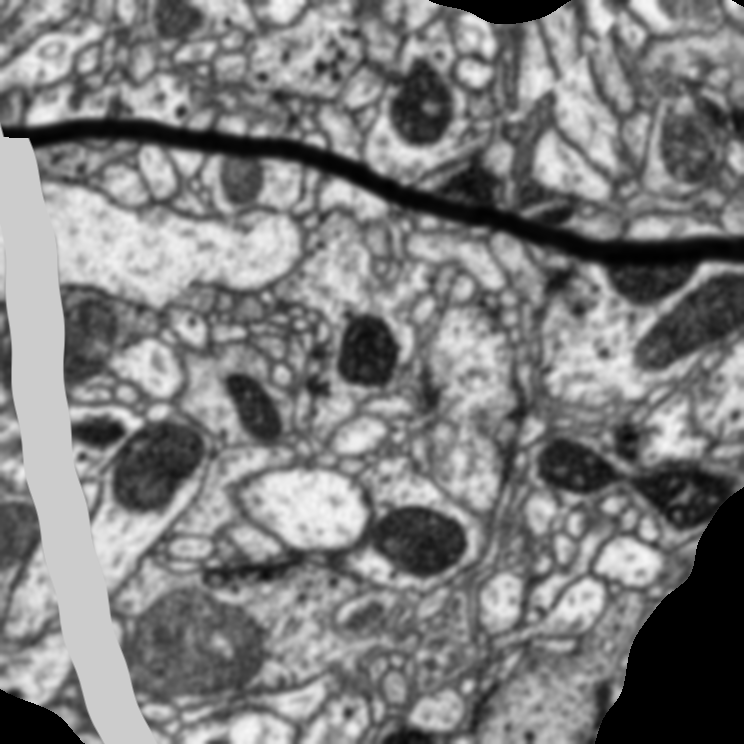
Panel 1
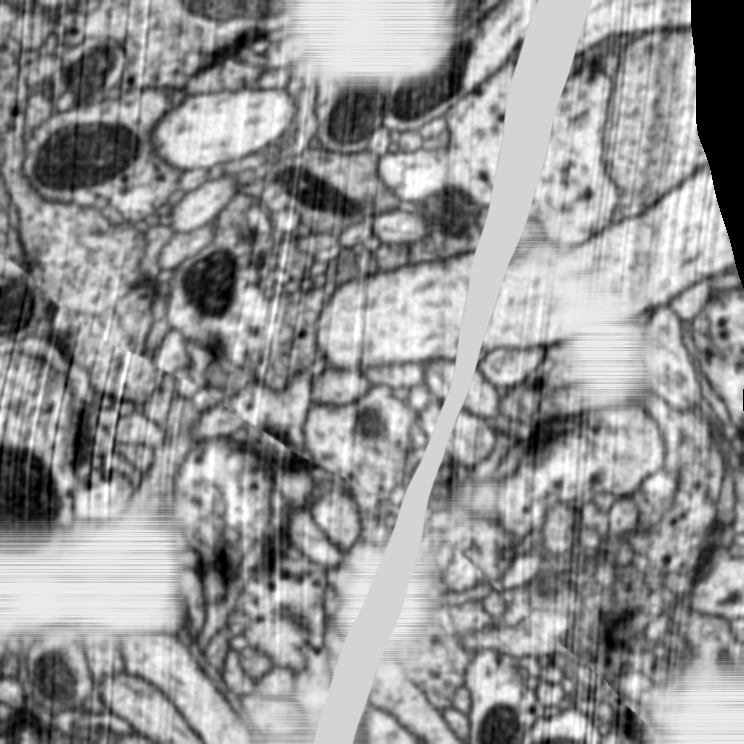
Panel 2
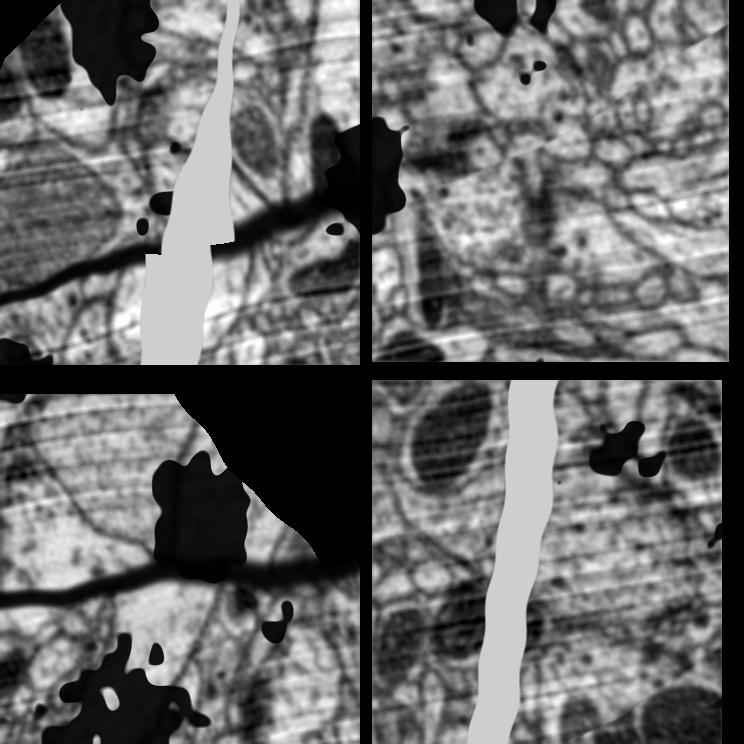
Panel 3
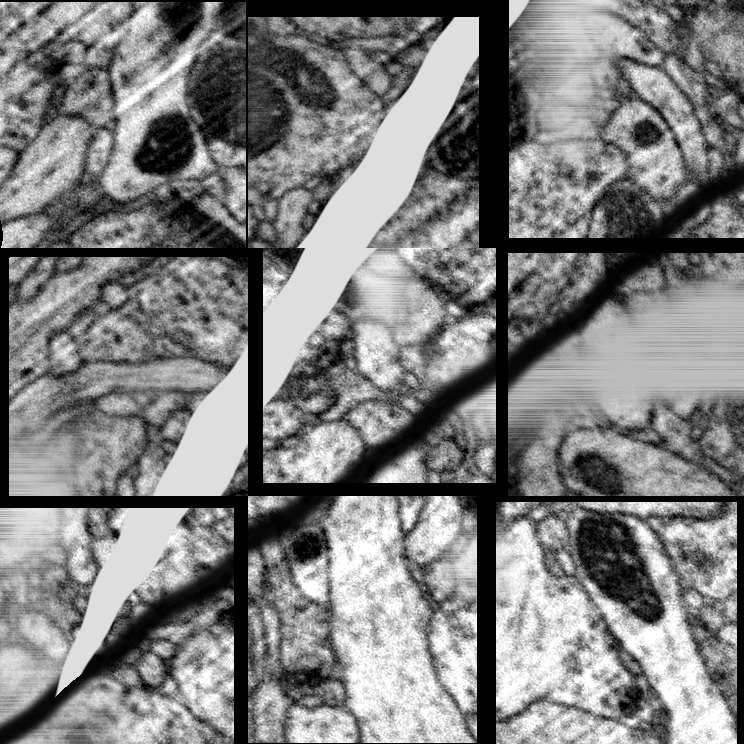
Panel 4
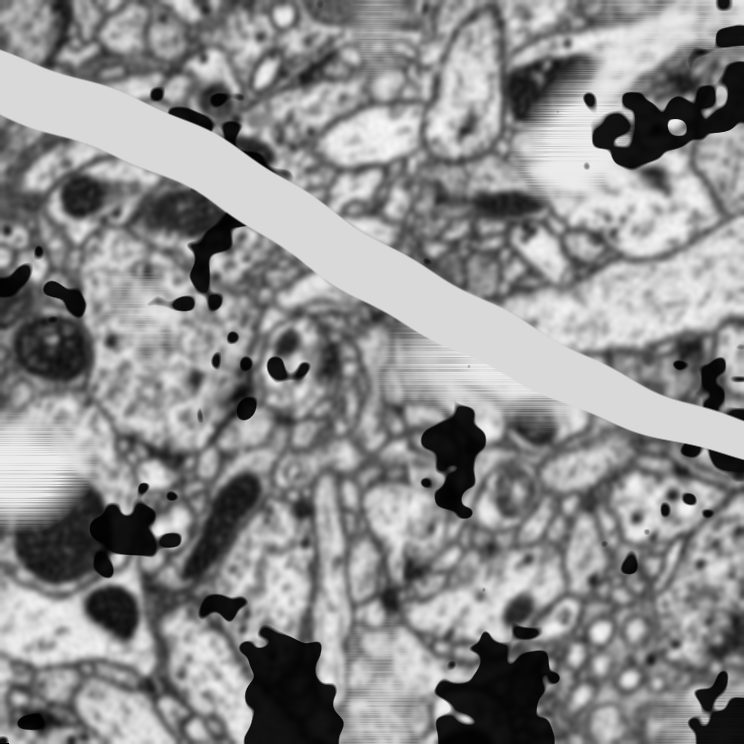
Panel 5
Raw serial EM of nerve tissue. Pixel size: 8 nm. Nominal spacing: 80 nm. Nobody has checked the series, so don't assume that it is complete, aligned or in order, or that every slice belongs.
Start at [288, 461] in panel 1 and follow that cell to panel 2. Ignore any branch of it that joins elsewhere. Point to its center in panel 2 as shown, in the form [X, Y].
[303, 86]

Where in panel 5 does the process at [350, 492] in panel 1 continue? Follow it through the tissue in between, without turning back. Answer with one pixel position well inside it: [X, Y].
[376, 135]

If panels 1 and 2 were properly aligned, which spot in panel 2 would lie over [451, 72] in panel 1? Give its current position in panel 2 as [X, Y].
[289, 677]

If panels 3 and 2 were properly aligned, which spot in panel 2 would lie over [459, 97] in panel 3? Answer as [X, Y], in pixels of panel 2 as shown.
[287, 407]

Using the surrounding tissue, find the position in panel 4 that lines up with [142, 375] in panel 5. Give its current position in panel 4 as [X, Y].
[443, 227]

